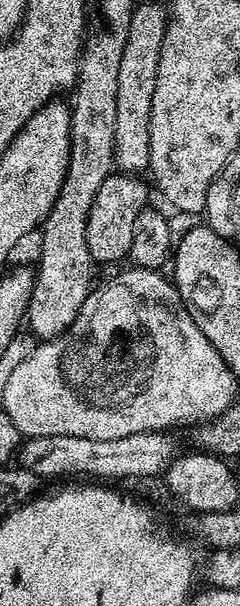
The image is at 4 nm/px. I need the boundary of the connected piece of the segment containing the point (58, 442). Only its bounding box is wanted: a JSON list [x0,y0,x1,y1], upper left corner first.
[16,432,180,479]

